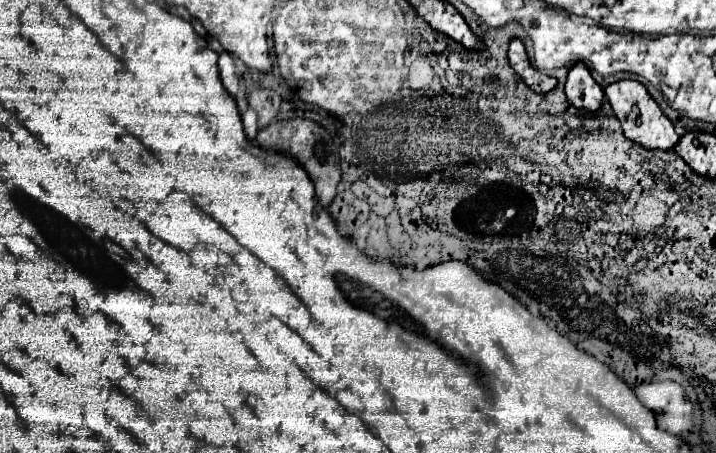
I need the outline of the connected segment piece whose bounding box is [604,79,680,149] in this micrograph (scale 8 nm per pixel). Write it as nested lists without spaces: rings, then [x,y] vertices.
[[[622,79],[616,83],[610,83],[604,89],[616,117],[622,123],[622,131],[628,139],[632,139],[634,143],[640,143],[648,149],[672,149],[678,143],[678,135],[674,131],[674,123],[664,115],[664,111],[658,107],[658,103],[650,97],[650,93],[646,91],[646,87],[638,81],[632,79]]]

